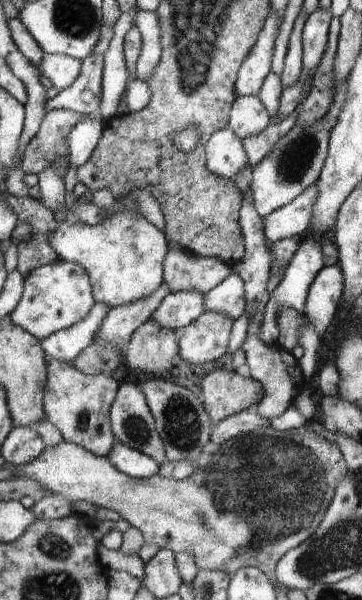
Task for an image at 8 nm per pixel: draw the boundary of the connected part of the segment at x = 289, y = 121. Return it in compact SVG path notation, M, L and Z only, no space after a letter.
M301 102L297 105L291 115L288 115L279 124L271 124L263 133L254 135L254 137L245 137L241 140L245 154L247 154L248 163L254 167L271 153L275 144L284 137L296 124L296 118L301 109Z

